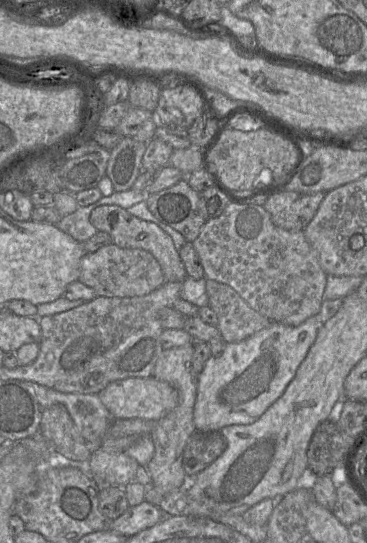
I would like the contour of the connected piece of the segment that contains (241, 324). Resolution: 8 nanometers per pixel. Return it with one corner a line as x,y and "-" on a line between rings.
206,280
209,307
218,318
217,328
225,343
243,341
272,323
267,317
252,309
229,285

